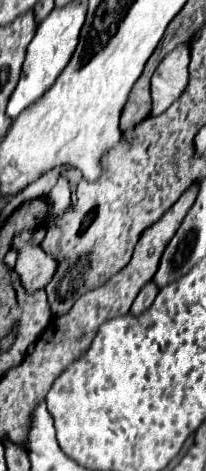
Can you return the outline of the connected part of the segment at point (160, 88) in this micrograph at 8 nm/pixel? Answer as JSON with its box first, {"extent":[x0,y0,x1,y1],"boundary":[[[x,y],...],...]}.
{"extent":[151,44,189,116],"boundary":[[[183,44],[175,48],[171,54],[163,58],[153,80],[151,80],[151,96],[153,108],[151,116],[163,114],[185,90],[189,80],[189,46]]]}

